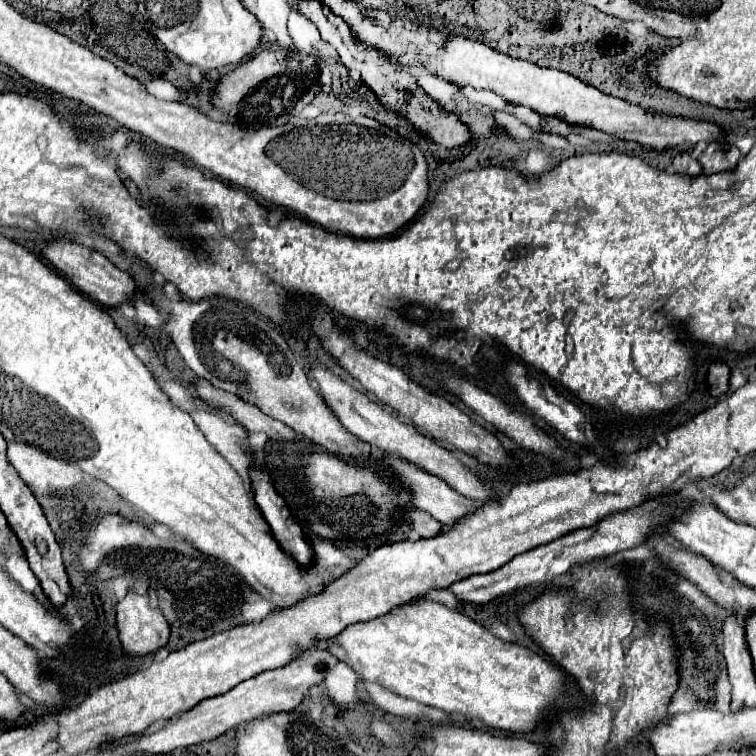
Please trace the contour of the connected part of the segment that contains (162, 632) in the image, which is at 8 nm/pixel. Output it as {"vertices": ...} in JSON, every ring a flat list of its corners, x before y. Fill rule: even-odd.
{"vertices":[[129,590,117,604,117,626,119,640,127,656,141,658,159,648,169,640,169,624,163,610,149,604,147,594]]}

